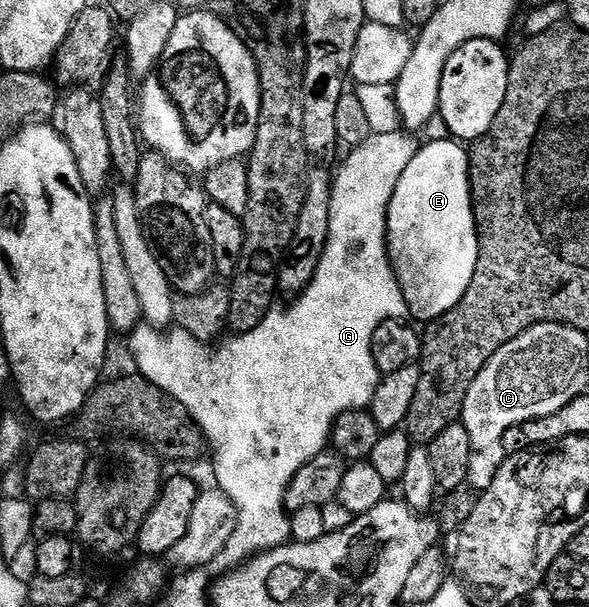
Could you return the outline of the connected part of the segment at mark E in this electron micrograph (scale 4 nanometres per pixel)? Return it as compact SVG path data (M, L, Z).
M460 144L422 148L403 171L391 199L388 216L388 249L394 275L402 289L408 316L417 321L437 323L446 318L463 299L479 263L481 238L477 236L477 216L473 213L471 157Z

